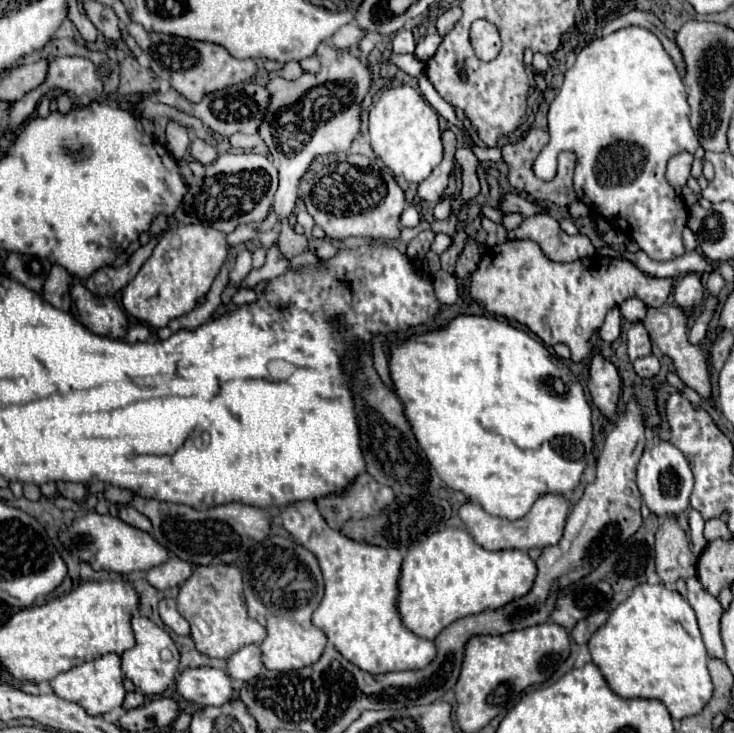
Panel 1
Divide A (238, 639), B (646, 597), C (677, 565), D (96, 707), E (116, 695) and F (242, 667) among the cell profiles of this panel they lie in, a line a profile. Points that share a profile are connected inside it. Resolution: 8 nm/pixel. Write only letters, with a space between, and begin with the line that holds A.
A
B
C
D E
F

